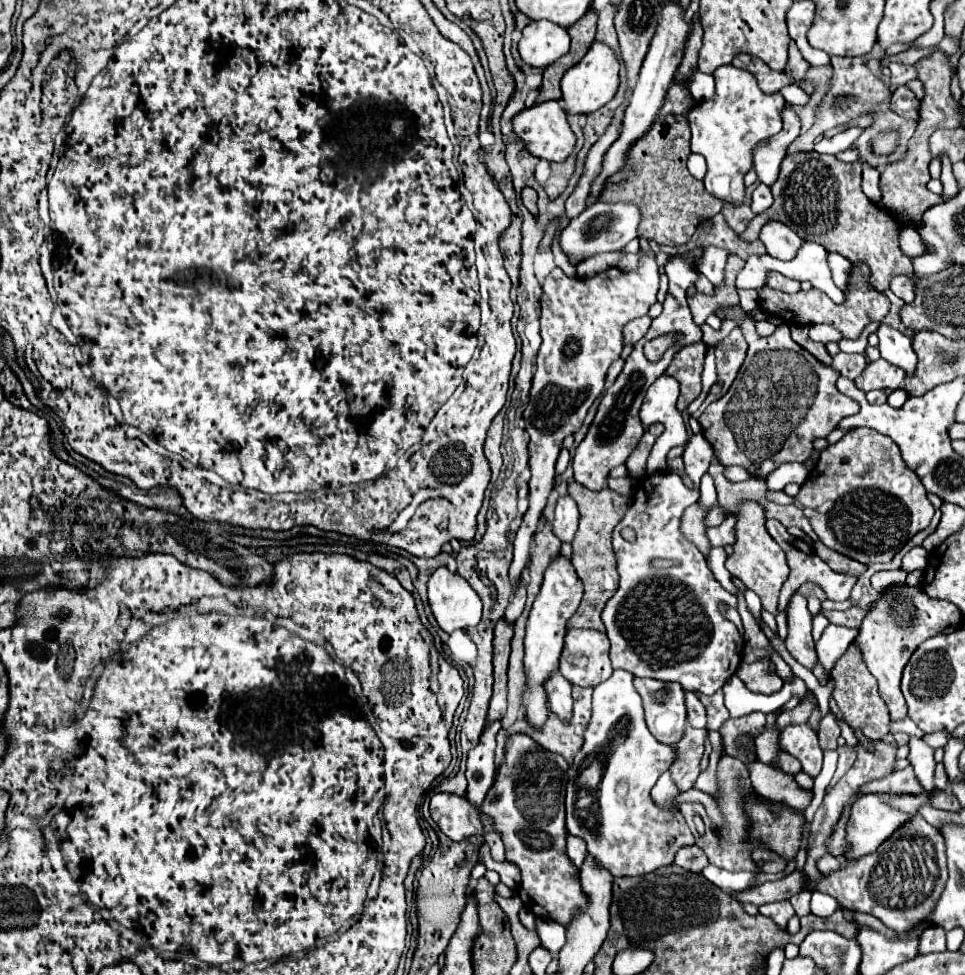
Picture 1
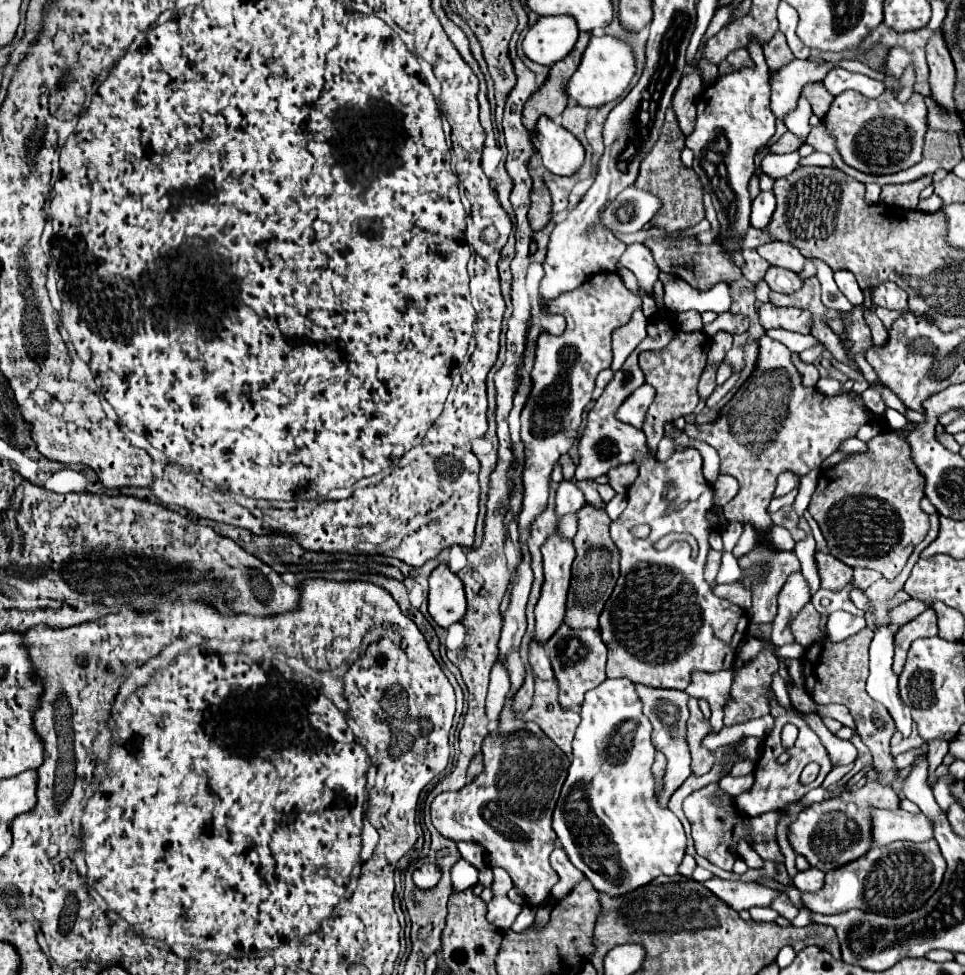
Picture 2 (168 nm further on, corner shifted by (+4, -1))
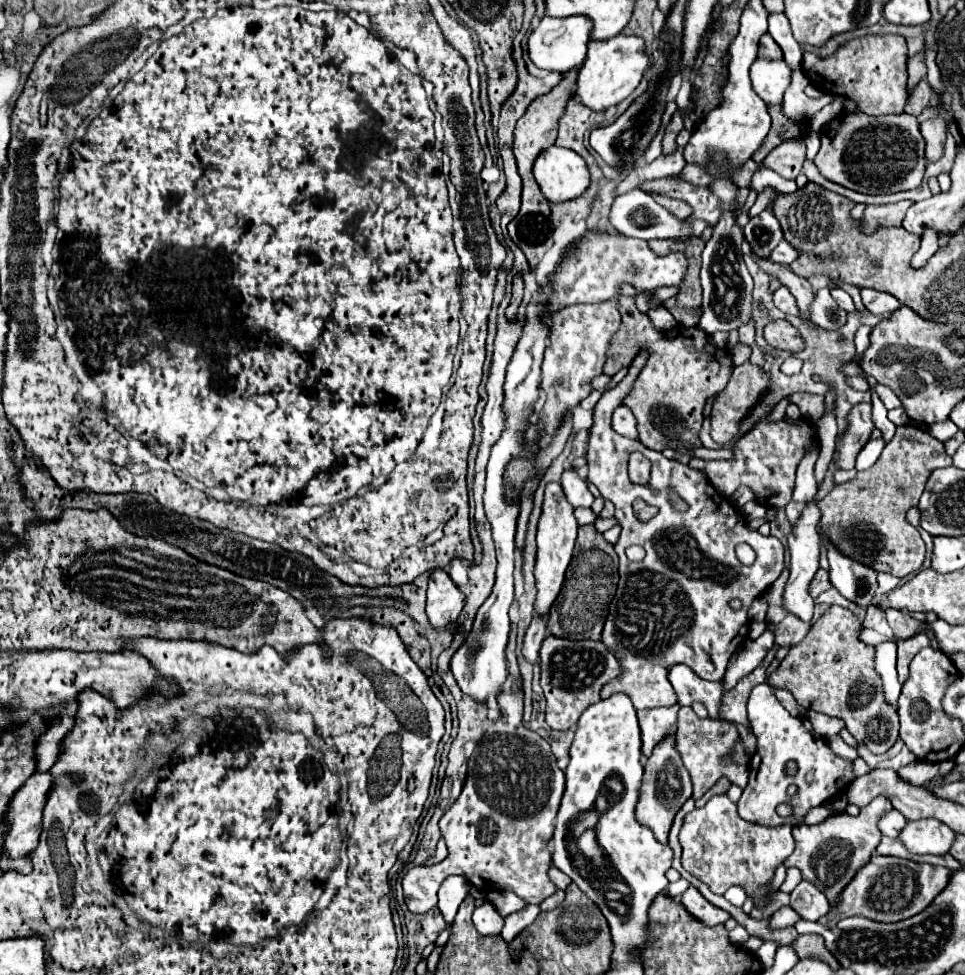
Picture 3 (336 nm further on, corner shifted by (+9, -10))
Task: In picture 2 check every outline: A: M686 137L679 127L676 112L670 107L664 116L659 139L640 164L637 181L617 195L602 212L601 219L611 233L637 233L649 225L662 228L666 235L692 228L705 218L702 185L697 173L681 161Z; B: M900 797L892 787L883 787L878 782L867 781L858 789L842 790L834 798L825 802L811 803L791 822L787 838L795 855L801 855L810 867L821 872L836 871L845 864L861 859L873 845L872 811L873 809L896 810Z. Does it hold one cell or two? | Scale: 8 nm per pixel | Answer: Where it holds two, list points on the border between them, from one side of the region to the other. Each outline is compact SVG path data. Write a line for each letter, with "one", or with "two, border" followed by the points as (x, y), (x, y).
A: two, border (634, 186), (655, 193), (661, 200), (659, 210), (650, 224)
B: one

